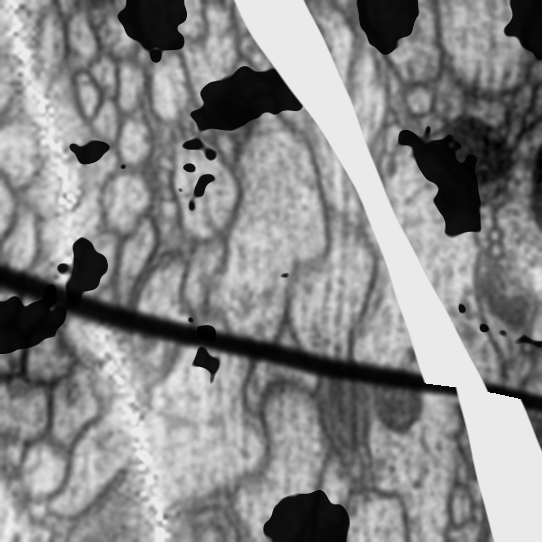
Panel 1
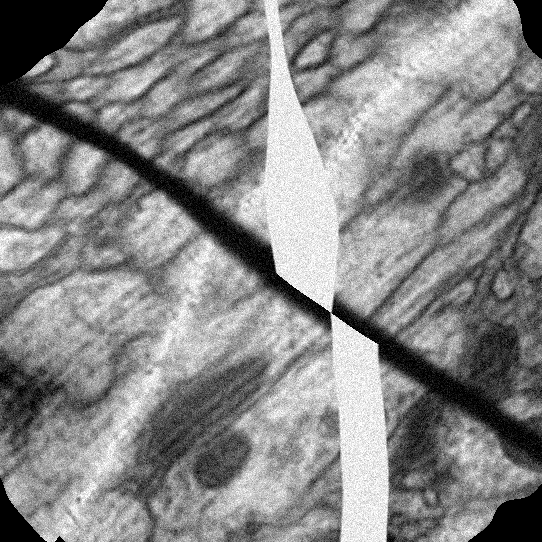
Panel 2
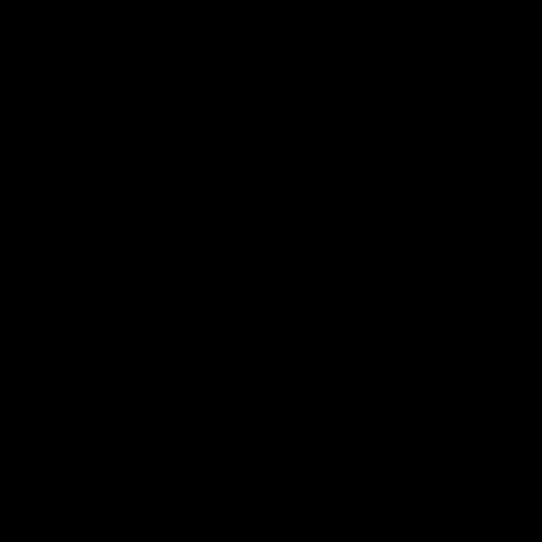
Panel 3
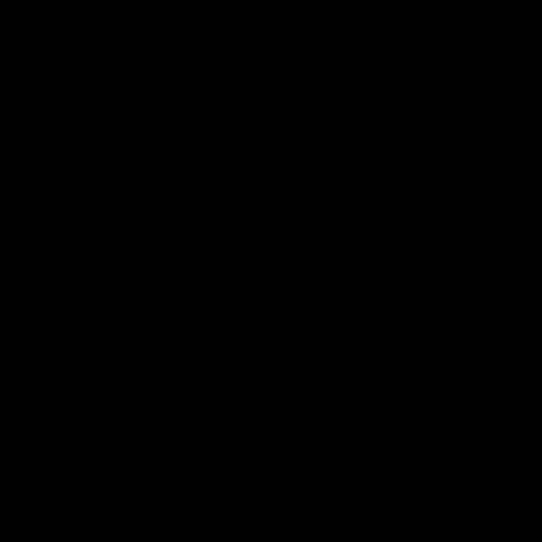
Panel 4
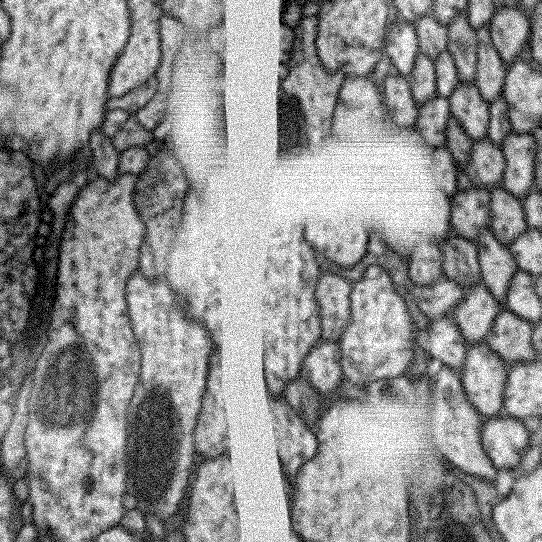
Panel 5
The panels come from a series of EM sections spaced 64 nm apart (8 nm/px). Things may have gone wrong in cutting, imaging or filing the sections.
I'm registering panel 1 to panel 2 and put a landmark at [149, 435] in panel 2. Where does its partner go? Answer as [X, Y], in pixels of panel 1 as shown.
[334, 451]

